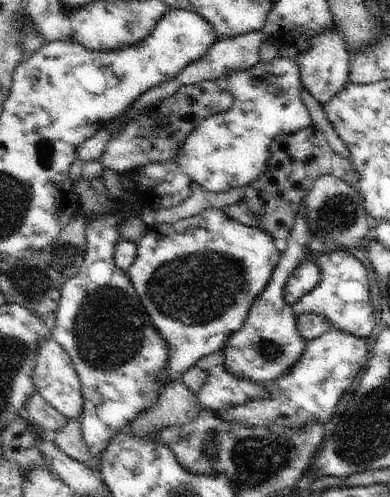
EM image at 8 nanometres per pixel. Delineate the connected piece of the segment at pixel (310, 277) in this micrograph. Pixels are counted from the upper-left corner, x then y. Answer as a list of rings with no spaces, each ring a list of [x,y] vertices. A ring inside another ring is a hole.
[[[305,262],[291,274],[285,286],[284,298],[289,305],[297,303],[321,281],[322,271],[316,262]]]

